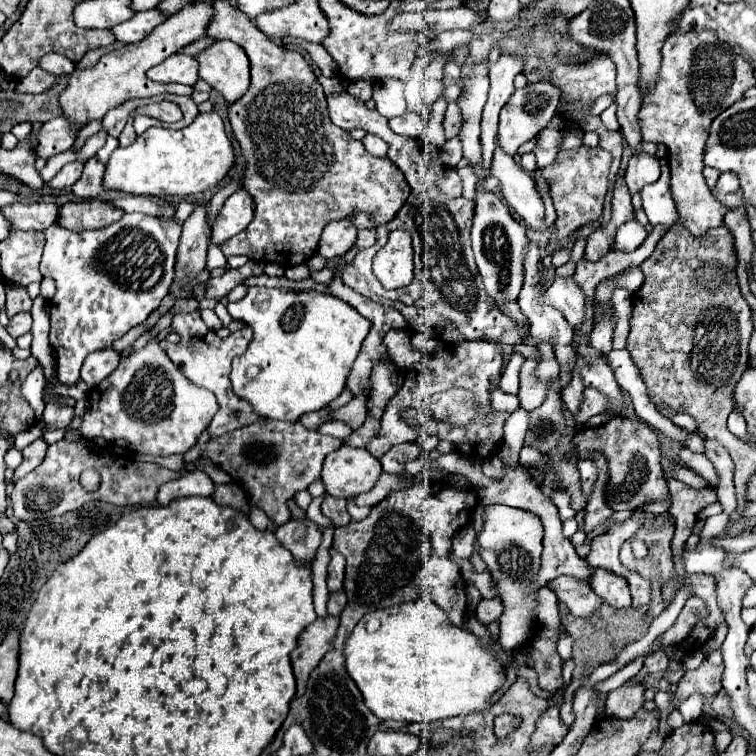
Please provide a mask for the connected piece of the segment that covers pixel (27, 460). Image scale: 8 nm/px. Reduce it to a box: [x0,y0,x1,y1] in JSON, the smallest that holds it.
[11,438,47,482]

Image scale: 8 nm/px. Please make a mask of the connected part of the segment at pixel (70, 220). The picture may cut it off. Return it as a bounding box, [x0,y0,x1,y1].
[57,198,123,232]

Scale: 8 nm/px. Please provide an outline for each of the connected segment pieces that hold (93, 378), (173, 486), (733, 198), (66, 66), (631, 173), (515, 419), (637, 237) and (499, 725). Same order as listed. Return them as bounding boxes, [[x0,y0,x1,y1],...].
[[81,348,119,388],[157,470,213,504],[713,172,745,210],[39,54,75,74],[625,154,659,194],[505,410,527,460],[613,220,647,252],[495,714,517,738]]

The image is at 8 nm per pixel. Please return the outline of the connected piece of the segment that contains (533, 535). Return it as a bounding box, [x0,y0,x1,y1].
[479,504,543,650]

